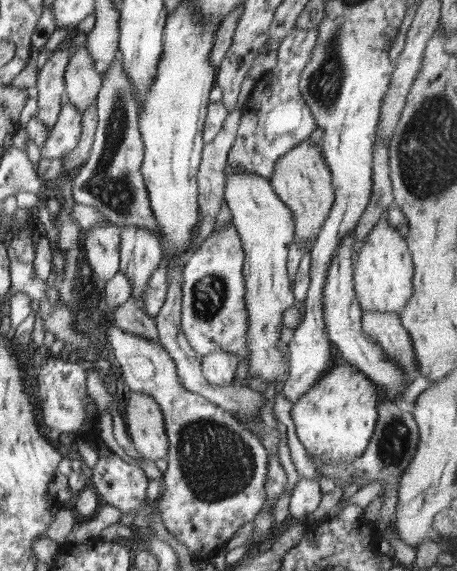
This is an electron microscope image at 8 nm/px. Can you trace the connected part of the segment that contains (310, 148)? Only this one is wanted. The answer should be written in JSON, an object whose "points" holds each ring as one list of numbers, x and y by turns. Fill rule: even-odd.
{"points":[[310,140,303,141,297,148,291,149,282,156,273,171,270,183,279,199,291,209,294,218,294,235,299,245,307,247,306,258,317,237,323,230,325,221,329,218,331,205,335,201,331,171,323,160,320,148]]}

